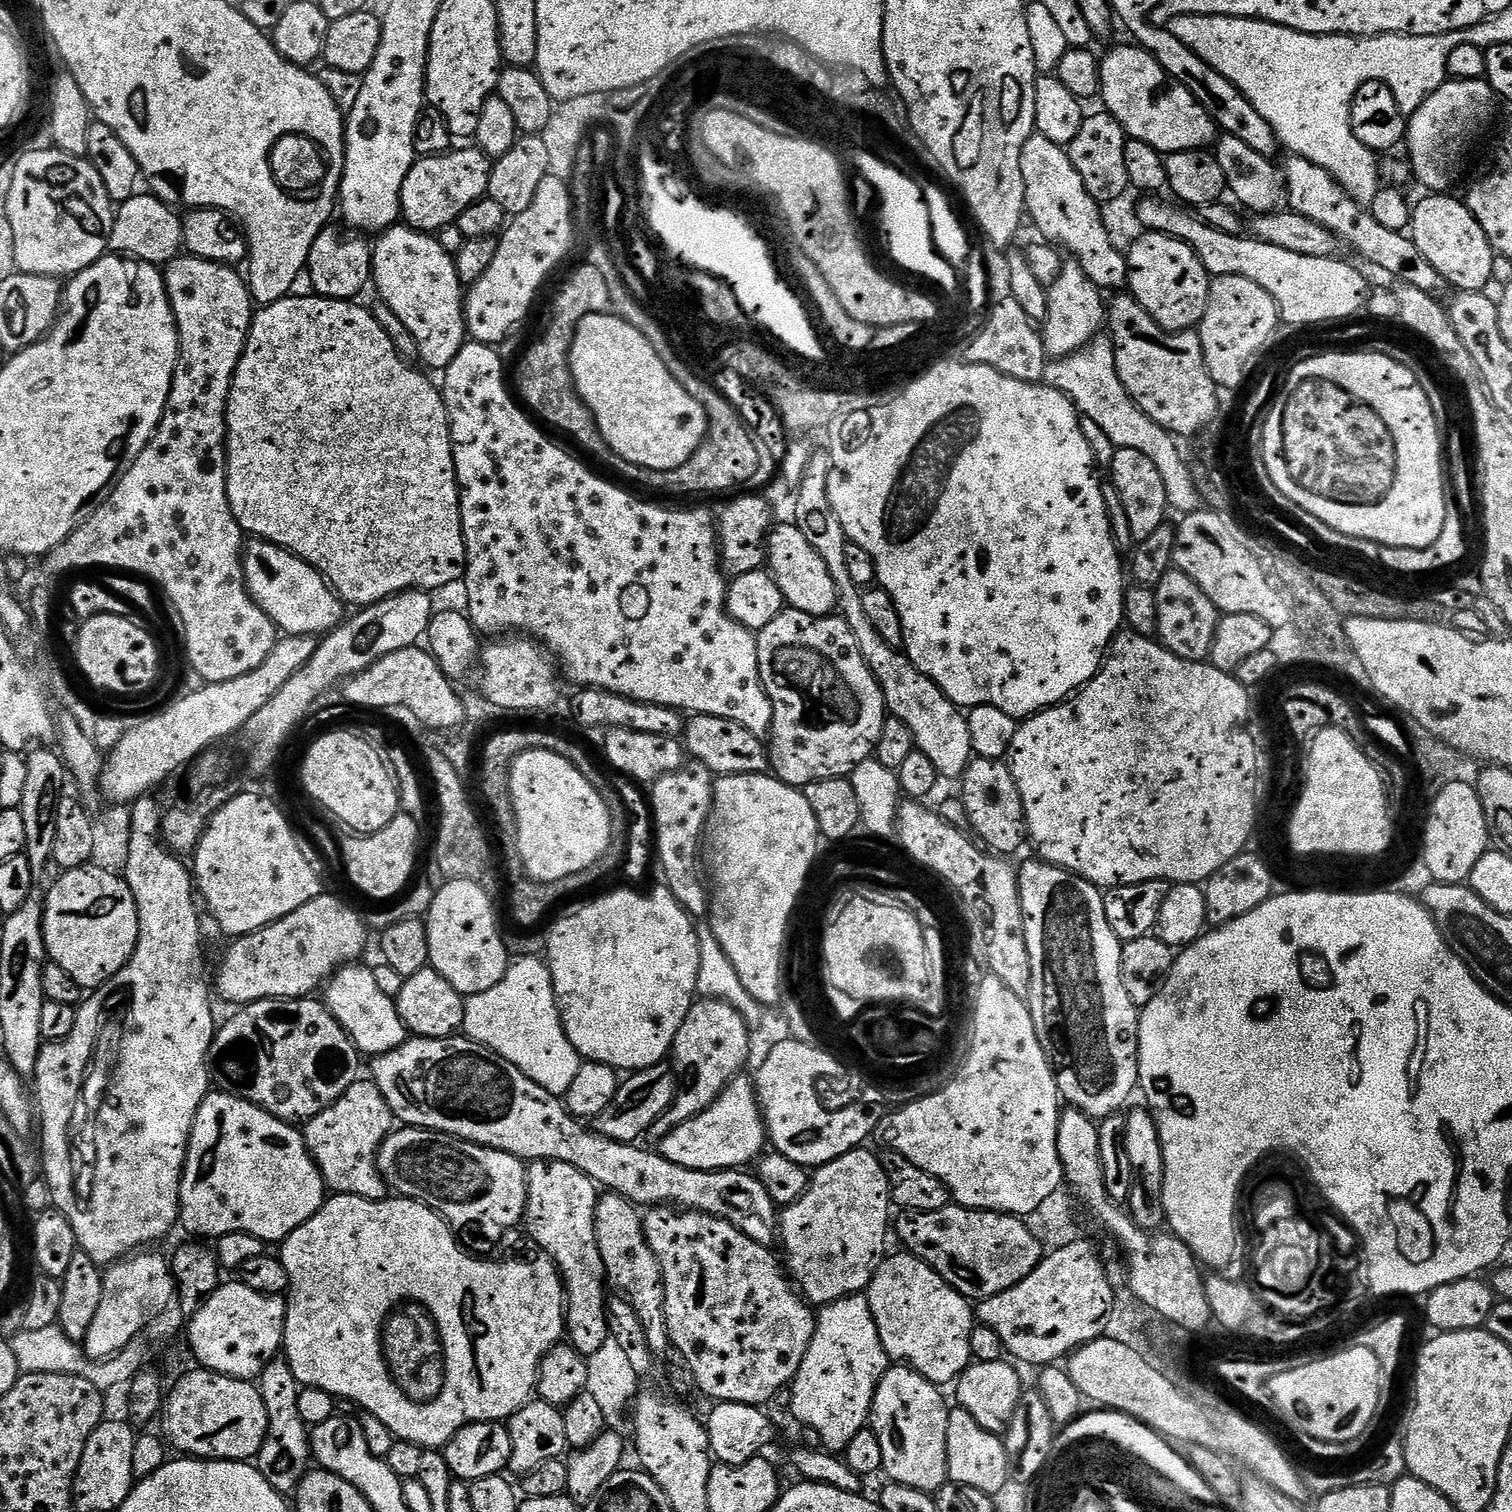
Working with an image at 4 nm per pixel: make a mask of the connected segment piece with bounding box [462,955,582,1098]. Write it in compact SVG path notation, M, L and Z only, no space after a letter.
M517 955L502 974L502 982L467 997L464 1002L463 1035L506 1058L526 1078L538 1082L552 1096L564 1097L582 1063L578 1050L566 1038L556 1005L554 982L540 956Z

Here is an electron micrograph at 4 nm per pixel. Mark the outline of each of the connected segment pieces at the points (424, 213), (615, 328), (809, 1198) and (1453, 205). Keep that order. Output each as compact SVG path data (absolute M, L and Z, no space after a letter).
M458 148L444 152L441 156L417 159L410 174L406 174L406 182L402 182L400 215L407 227L435 234L440 229L455 224L462 210L485 199L493 161L481 148Z
M590 314L578 322L568 355L576 392L596 419L608 451L651 472L675 470L699 450L708 433L708 415L666 370L639 327L612 315Z
M864 1146L855 1148L834 1158L834 1162L815 1169L808 1181L808 1189L801 1194L798 1202L787 1205L779 1213L778 1240L781 1245L784 1243L782 1260L787 1275L798 1289L799 1295L812 1306L823 1306L863 1293L874 1278L878 1266L882 1266L889 1255L890 1197L886 1170L882 1170L879 1155L875 1151L867 1152L866 1149Z
M1428 194L1425 197L1425 200L1415 201L1412 209L1410 239L1418 246L1422 258L1426 258L1453 289L1484 292L1492 280L1494 253L1482 226L1478 226L1463 199L1455 200L1452 194Z

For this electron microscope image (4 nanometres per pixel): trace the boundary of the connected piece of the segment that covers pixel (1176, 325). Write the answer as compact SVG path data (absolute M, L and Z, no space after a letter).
M1145 231L1132 242L1128 258L1127 291L1139 302L1146 314L1168 332L1187 332L1195 329L1206 314L1210 277L1198 254L1186 242L1160 232Z

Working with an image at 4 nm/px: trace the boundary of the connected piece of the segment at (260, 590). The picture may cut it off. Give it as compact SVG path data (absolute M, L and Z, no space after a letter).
M252 538L245 543L244 583L256 605L276 623L281 633L289 636L319 637L331 632L345 619L345 605L324 575L293 552L268 540Z

